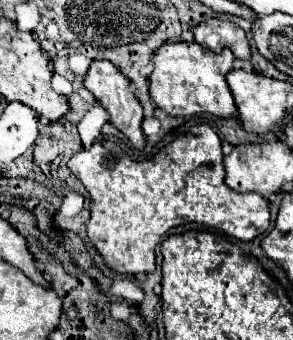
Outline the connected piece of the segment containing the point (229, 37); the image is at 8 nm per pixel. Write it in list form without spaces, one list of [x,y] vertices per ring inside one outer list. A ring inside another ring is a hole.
[[[206,20],[192,32],[194,32],[194,40],[210,52],[220,52],[222,48],[230,48],[234,56],[240,60],[250,60],[252,56],[244,30],[234,22]]]

